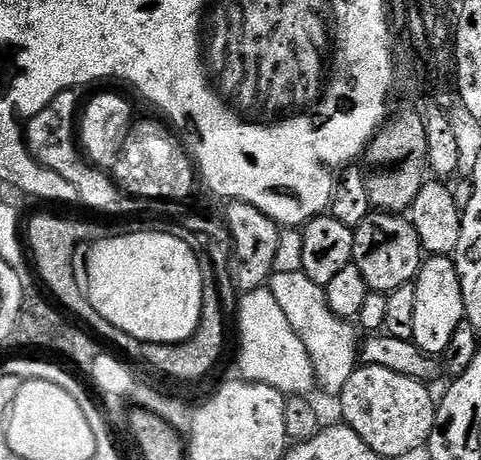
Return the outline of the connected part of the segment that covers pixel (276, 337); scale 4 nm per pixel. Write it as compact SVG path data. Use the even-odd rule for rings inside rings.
M267 287L254 289L242 294L239 301L239 369L242 380L254 381L257 385L268 385L278 393L293 397L307 397L310 389L316 388L313 364L310 362L309 353L305 344L298 338L285 314L277 305L277 301Z

